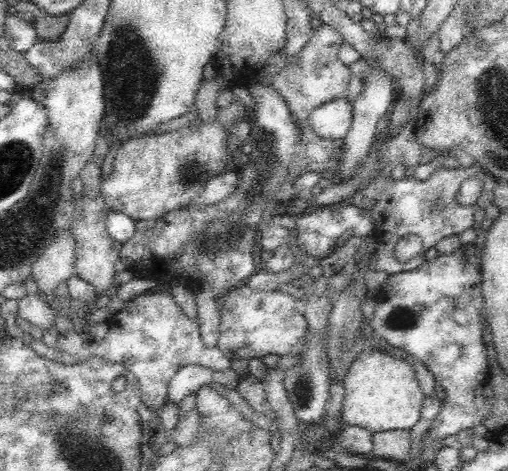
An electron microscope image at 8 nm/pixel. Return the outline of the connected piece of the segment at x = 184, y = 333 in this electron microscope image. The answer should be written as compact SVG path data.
M160 287L148 289L133 300L126 301L120 311L110 316L108 327L110 335L104 339L104 355L90 355L88 345L82 343L76 328L69 329L65 335L58 334L57 348L77 361L104 357L106 361L122 364L136 376L142 402L151 411L156 411L167 403L168 383L181 367L194 364L214 371L224 371L232 363L217 347L204 346L197 320L189 319L176 304L174 296Z

